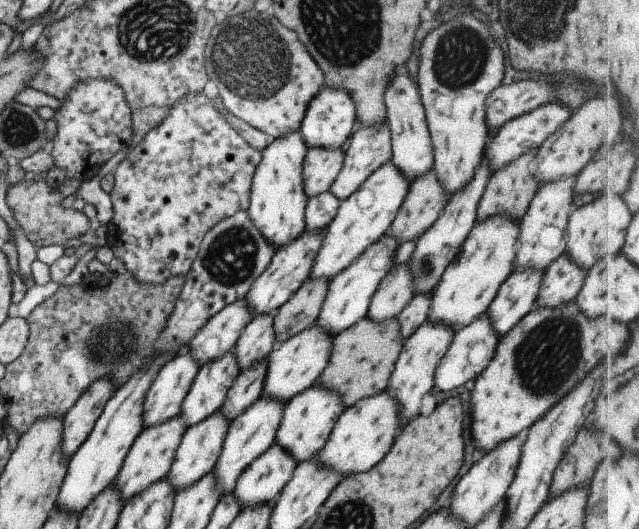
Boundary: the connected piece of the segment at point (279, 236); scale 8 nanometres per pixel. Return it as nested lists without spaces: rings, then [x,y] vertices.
[[[298,130],[274,138],[260,152],[261,158],[252,176],[246,211],[263,238],[272,244],[274,252],[305,230],[304,208],[308,198],[304,193],[301,174],[307,149]]]

